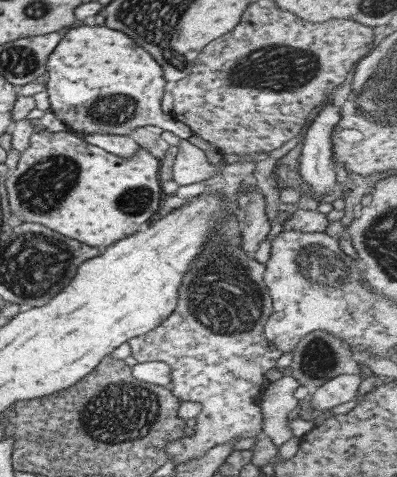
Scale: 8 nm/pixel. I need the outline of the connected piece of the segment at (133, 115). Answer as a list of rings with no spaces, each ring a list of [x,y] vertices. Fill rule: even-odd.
[[[105,26],[71,28],[49,53],[46,71],[45,90],[49,109],[75,136],[93,133],[128,135],[133,128],[145,124],[172,132],[179,139],[187,139],[192,135],[189,127],[177,122],[171,114],[164,114],[159,107],[164,92],[163,84],[166,82],[162,77],[161,68],[145,50],[135,46],[133,40],[121,32],[109,30]]]

